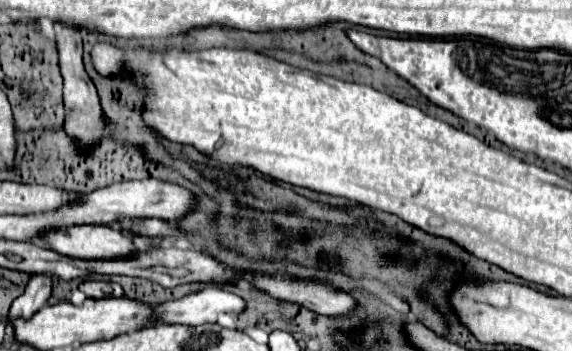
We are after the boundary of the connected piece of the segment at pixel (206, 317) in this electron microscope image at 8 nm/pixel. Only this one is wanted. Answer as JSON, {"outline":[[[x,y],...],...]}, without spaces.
{"outline":[[[208,285],[202,291],[190,293],[186,297],[166,301],[156,305],[162,311],[164,325],[202,325],[216,323],[220,313],[240,313],[244,309],[244,299],[234,293],[224,291],[218,285]]]}

